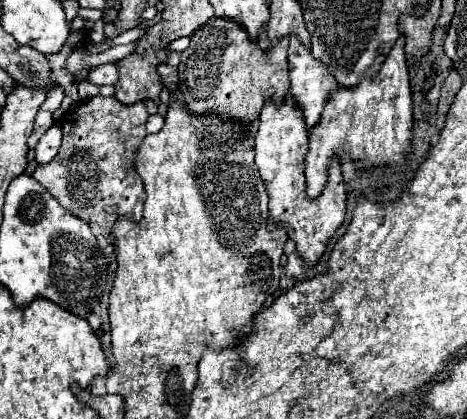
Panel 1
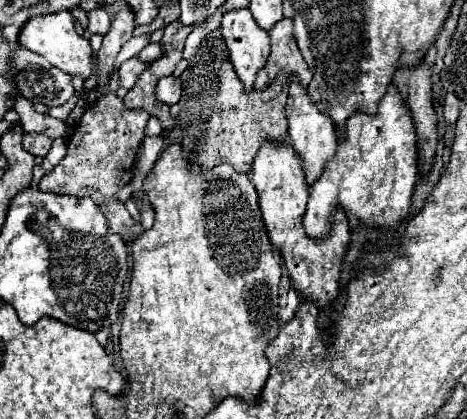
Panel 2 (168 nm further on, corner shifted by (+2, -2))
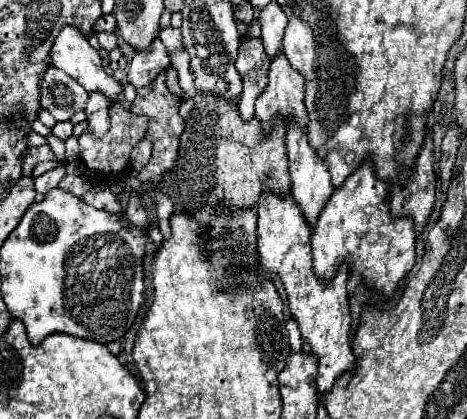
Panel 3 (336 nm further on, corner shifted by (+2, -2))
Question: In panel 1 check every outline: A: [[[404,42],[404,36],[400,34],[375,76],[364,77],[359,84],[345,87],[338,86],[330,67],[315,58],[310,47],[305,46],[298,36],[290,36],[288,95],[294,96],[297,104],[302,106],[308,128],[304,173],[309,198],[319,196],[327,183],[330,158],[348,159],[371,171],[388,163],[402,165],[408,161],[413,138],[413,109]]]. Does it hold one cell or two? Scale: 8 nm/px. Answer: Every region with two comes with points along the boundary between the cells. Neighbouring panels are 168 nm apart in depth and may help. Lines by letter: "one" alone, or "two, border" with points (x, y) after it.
A: two, border (338, 87), (325, 99), (318, 119), (308, 129)

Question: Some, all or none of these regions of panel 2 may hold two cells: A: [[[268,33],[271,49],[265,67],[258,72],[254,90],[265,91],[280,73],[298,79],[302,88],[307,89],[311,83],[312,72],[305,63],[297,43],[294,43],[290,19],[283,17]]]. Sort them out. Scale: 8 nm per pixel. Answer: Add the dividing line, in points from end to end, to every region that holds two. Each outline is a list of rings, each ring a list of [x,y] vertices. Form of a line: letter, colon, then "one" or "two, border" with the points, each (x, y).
A: one

